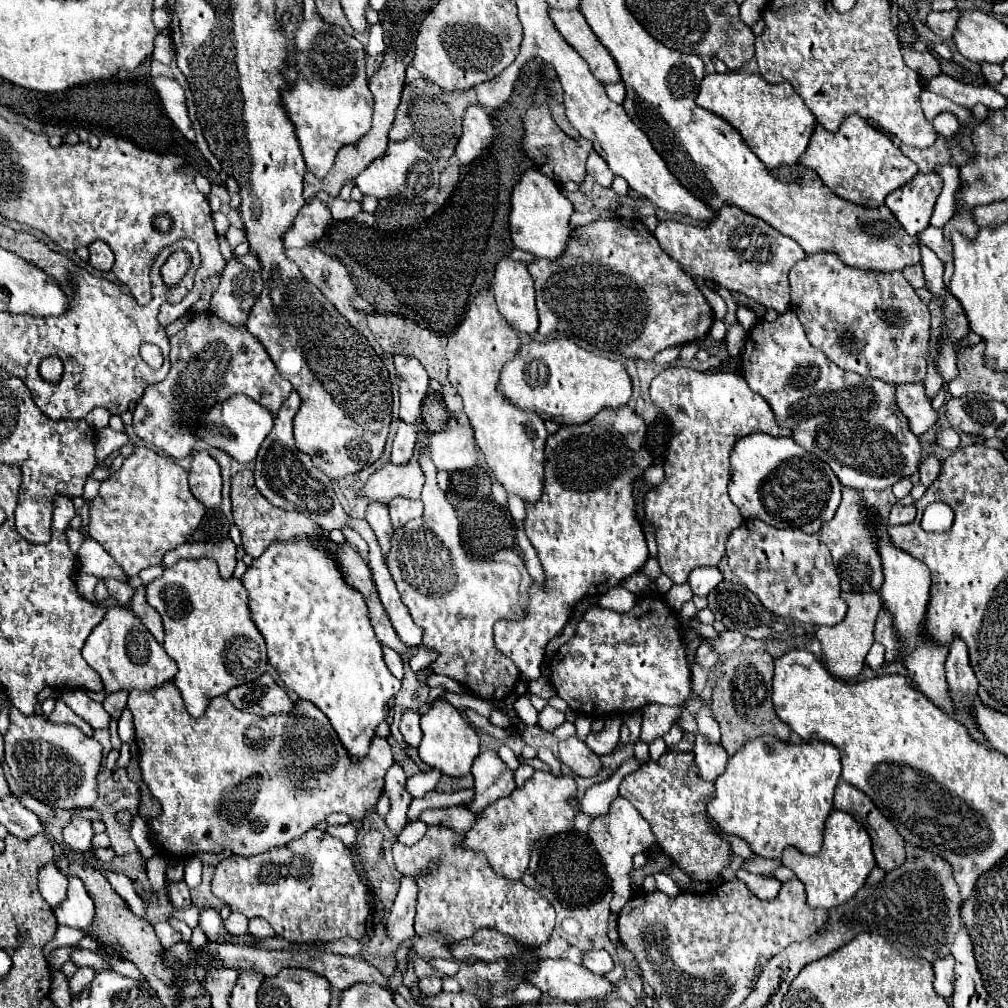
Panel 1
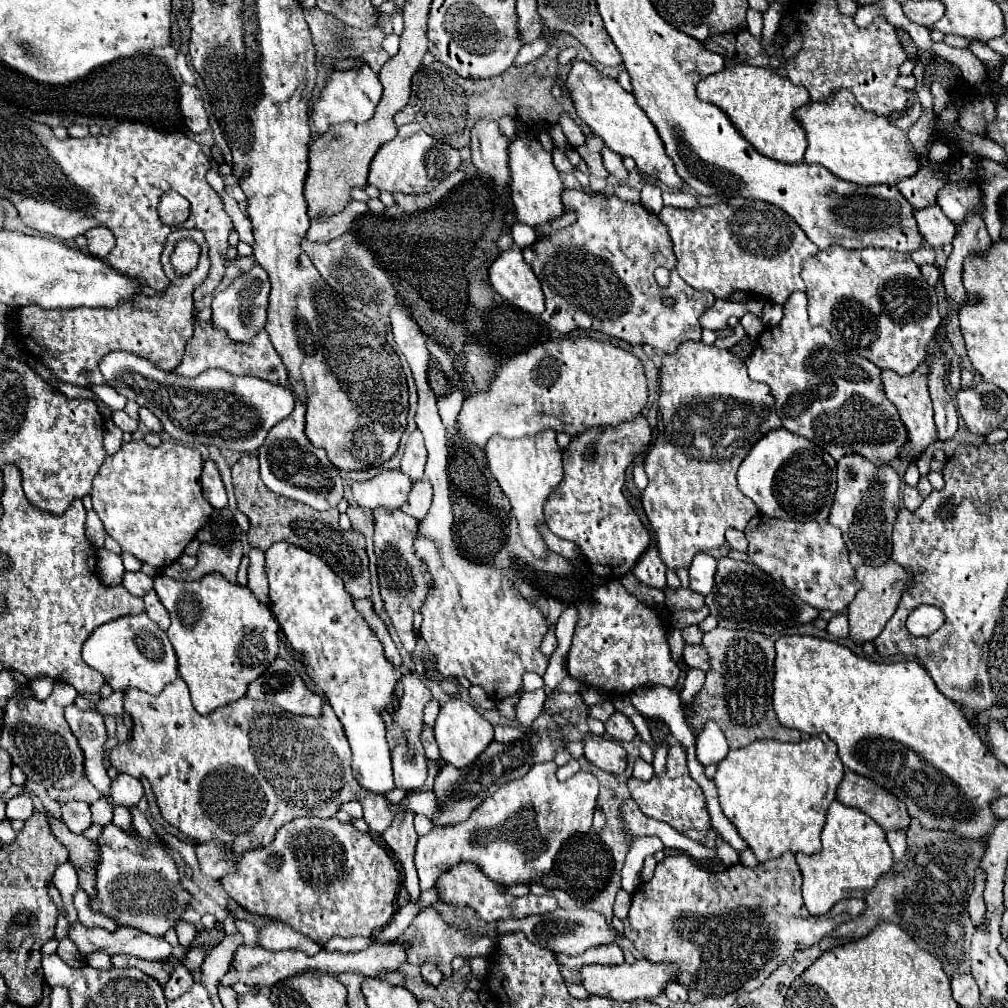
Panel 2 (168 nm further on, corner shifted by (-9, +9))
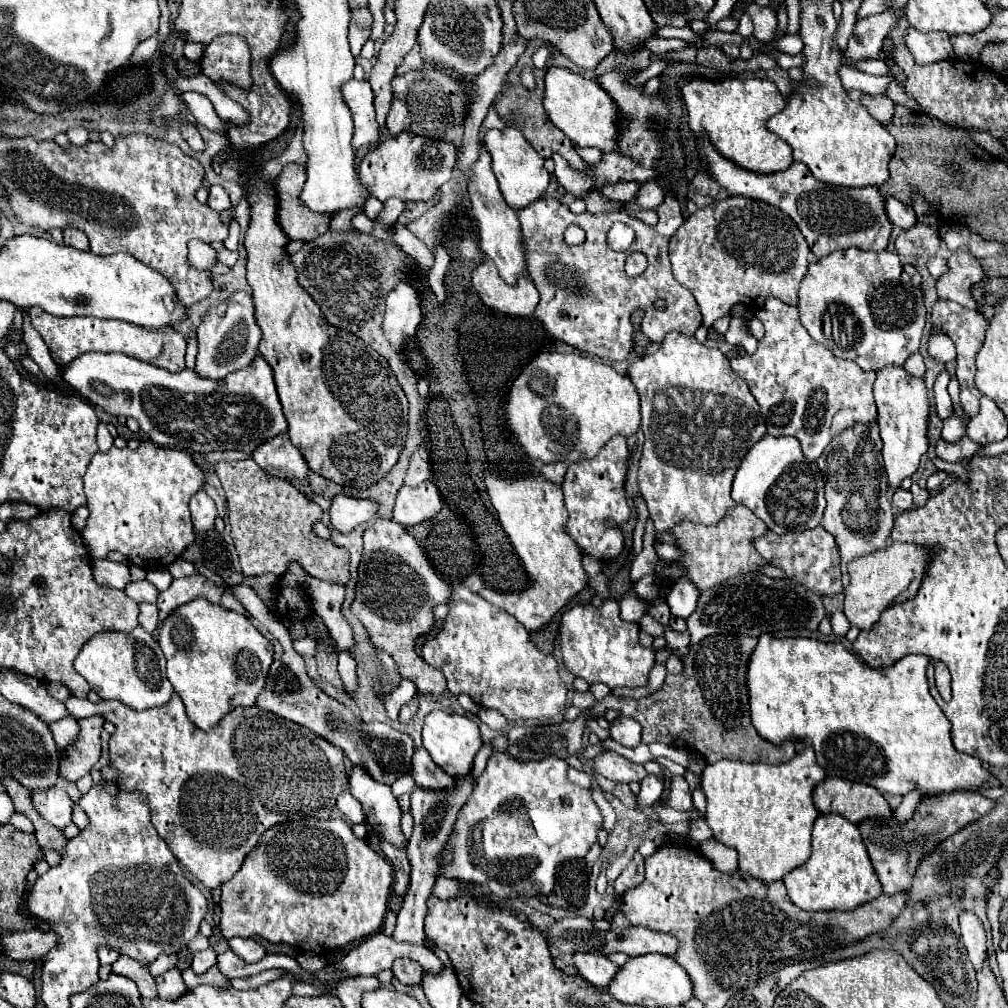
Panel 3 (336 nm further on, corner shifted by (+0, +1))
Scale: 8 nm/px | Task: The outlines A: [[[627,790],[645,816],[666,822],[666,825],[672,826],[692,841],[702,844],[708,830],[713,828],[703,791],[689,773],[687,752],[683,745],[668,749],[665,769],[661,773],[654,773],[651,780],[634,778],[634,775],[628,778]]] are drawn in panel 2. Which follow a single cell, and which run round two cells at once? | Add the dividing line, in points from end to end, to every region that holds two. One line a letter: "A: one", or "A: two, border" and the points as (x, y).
A: one

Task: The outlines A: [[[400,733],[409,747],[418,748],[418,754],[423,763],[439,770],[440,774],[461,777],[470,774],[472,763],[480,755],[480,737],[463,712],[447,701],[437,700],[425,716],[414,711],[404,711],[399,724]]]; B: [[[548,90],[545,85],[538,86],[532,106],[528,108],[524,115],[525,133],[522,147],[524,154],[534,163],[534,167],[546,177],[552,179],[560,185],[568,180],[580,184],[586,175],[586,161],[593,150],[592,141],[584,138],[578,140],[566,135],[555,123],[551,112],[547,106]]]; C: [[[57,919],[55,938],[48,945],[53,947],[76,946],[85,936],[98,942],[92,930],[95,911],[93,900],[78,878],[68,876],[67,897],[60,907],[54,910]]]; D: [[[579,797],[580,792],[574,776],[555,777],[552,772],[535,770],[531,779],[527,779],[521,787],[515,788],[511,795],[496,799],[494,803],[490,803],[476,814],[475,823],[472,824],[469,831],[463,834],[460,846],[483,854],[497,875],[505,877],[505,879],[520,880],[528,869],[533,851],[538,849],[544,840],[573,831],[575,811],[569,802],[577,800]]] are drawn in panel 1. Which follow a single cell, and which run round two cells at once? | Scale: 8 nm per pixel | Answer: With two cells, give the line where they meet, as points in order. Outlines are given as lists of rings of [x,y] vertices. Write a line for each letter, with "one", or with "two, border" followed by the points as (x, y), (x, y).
A: two, border (421, 716), (419, 720), (421, 739), (418, 747)
B: one
C: two, border (58, 925), (67, 924), (73, 926), (86, 935)
D: one

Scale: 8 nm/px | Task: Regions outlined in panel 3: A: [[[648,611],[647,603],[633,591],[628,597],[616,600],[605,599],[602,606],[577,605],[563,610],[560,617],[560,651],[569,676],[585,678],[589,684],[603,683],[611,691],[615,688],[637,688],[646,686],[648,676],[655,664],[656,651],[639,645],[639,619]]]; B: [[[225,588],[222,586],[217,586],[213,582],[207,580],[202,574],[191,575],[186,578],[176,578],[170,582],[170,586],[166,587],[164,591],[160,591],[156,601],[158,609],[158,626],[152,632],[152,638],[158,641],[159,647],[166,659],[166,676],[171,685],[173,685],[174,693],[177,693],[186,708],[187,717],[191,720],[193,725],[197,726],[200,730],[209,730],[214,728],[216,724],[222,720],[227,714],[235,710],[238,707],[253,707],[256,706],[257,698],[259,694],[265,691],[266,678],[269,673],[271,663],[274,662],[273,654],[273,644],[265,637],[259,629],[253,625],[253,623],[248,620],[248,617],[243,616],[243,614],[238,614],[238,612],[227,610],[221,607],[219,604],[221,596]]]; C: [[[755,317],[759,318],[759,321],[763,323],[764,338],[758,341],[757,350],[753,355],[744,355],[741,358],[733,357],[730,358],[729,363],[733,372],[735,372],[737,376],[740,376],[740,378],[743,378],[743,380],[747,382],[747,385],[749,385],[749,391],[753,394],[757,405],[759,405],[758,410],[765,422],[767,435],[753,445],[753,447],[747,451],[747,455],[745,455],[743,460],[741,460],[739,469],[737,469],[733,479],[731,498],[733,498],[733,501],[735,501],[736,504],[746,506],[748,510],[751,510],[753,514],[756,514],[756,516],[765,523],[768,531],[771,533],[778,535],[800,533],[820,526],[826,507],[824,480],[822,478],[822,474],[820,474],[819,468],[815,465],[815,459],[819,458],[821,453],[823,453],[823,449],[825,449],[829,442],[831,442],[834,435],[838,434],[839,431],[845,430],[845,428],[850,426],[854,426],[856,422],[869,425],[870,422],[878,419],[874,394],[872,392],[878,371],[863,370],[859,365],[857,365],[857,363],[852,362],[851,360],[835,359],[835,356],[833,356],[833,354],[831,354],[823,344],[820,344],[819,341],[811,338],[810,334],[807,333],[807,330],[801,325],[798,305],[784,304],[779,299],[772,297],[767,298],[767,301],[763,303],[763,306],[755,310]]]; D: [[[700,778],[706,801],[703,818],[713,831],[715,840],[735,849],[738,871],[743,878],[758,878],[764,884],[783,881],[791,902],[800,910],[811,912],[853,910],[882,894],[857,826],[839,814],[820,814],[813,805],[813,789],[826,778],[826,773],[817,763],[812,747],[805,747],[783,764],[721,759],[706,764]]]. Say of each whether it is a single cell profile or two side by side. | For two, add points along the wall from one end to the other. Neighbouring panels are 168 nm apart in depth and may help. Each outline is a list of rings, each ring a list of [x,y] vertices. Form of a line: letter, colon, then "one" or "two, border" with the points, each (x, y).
A: two, border (619, 600), (618, 615), (626, 621), (637, 623)
B: two, border (218, 604), (212, 603), (201, 596), (186, 604), (181, 604), (162, 622), (158, 640)
C: two, border (767, 434), (792, 436), (798, 442), (802, 454), (808, 460), (814, 462)
D: two, border (820, 815), (812, 824), (809, 856), (801, 865), (791, 869), (782, 880)

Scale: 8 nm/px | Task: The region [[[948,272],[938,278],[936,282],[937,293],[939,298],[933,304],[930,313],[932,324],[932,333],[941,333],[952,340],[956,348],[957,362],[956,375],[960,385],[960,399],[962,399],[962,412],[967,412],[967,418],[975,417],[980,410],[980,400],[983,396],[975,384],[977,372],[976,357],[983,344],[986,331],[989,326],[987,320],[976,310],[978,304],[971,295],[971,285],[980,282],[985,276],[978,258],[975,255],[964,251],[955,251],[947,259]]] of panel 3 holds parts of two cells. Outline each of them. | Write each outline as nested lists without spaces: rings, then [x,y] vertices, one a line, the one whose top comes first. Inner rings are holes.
[[[955,251],[947,259],[948,272],[938,278],[937,293],[941,299],[949,300],[976,309],[978,304],[971,295],[971,285],[985,276],[978,258],[964,251]]]
[[[939,297],[937,302],[933,304],[933,308],[930,313],[930,319],[932,324],[932,333],[941,333],[952,340],[956,348],[957,362],[956,375],[958,375],[958,381],[960,385],[960,399],[962,399],[962,412],[967,412],[967,418],[975,417],[980,410],[980,400],[983,396],[980,390],[978,390],[975,384],[975,376],[977,372],[976,357],[977,353],[983,344],[986,331],[989,326],[987,320],[976,309],[969,309],[966,306],[960,306],[955,302],[941,299]]]

